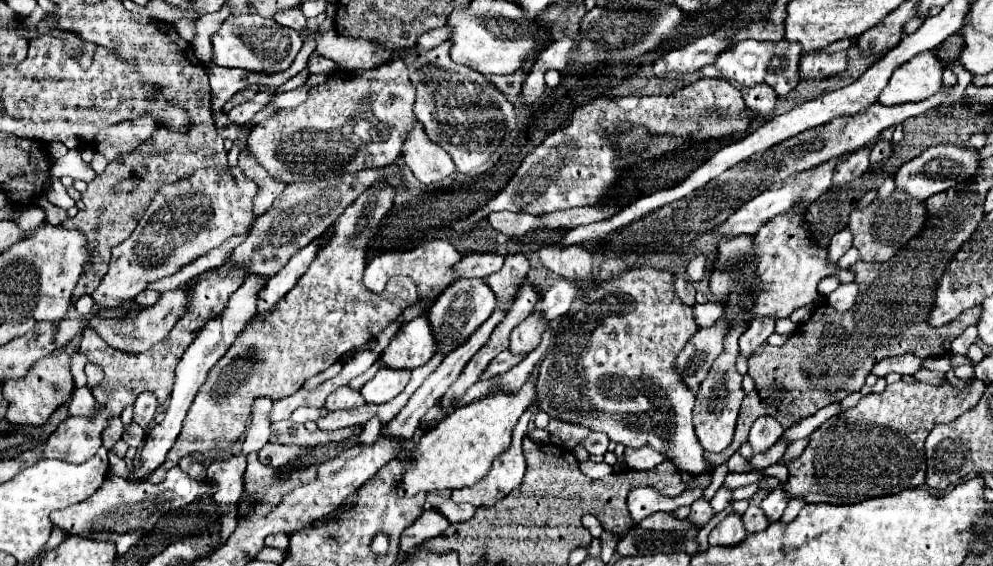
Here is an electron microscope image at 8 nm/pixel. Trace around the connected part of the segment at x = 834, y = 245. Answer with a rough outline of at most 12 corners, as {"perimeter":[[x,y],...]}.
{"perimeter":[[849,228],[837,232],[829,244],[829,264],[853,246]]}

